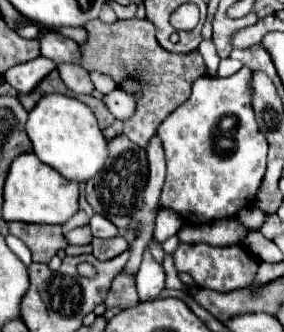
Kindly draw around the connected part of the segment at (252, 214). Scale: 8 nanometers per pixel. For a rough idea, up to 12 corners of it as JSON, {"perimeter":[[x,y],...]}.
{"perimeter":[[246,207],[238,221],[248,229],[260,229],[266,213],[258,207]]}

